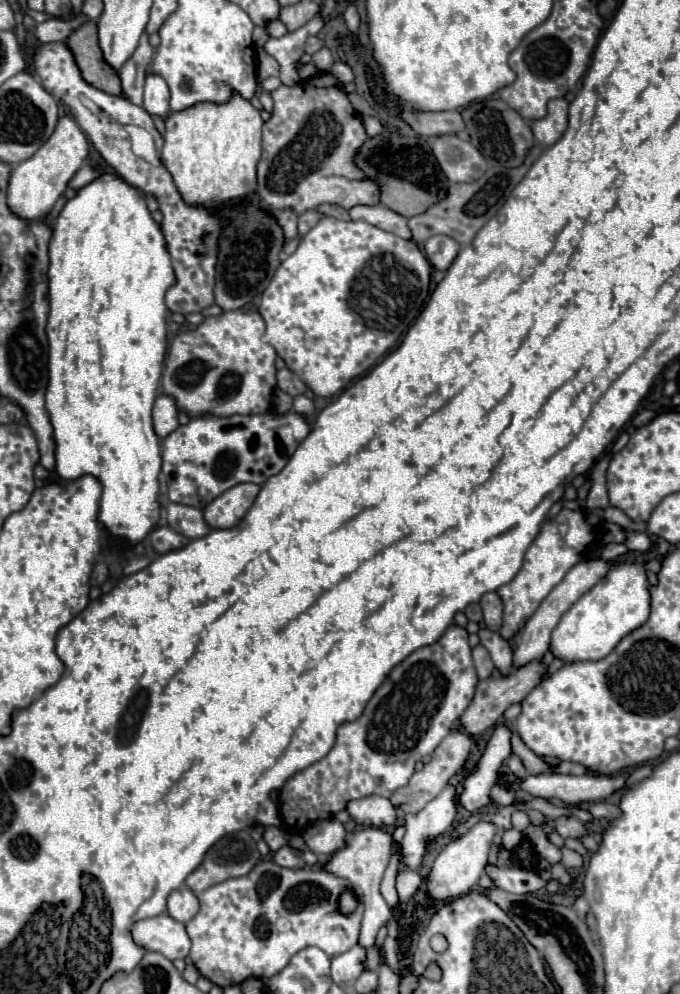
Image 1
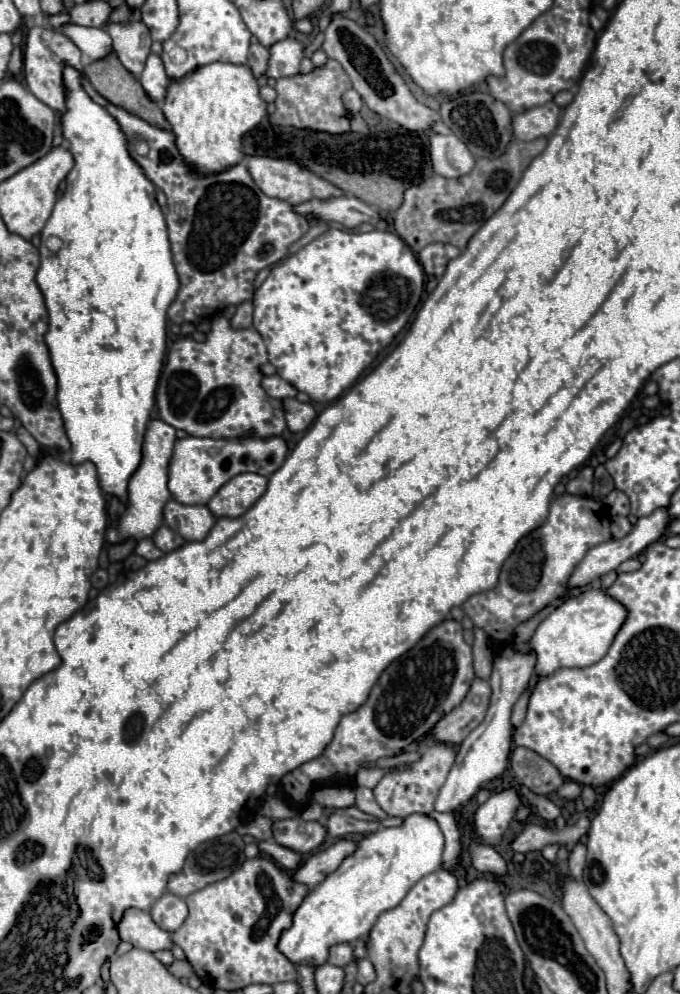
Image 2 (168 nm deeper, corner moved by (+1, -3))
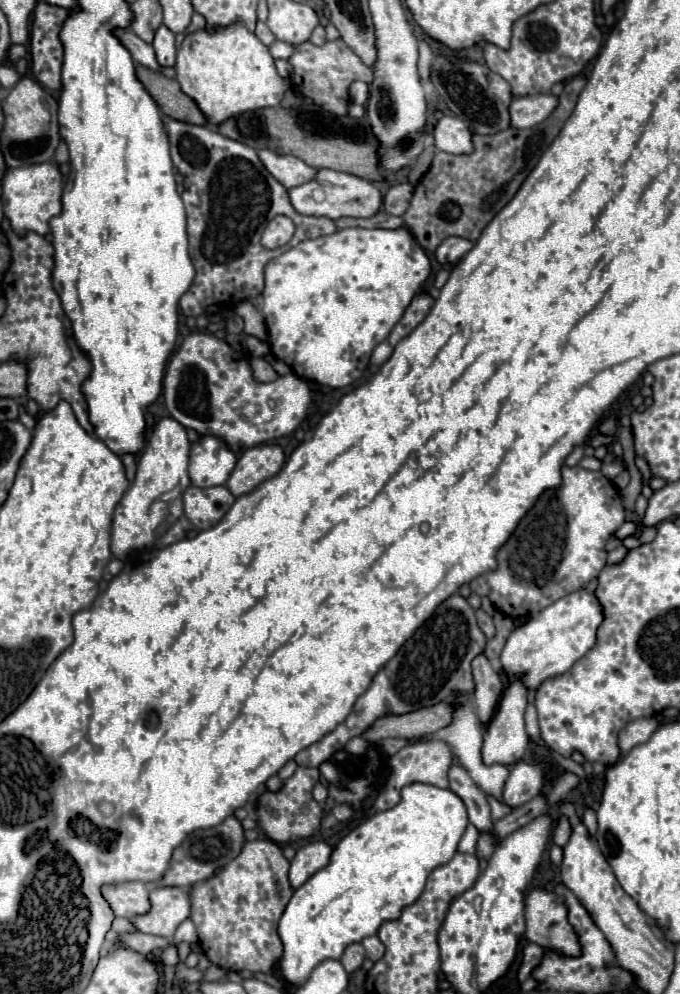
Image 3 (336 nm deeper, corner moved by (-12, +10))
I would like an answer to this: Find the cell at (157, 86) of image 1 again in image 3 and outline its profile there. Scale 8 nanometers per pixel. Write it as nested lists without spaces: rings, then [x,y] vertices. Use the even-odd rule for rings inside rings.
[[[159,26],[159,30],[155,32],[155,40],[153,40],[153,48],[157,54],[157,62],[163,68],[171,68],[175,66],[175,58],[177,58],[177,46],[175,46],[175,34],[165,28]]]

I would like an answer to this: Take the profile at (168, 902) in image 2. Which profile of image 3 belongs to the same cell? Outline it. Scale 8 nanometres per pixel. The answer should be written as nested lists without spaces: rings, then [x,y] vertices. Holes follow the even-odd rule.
[[[157,886],[149,894],[151,910],[145,916],[135,918],[139,932],[173,938],[175,928],[189,918],[191,898],[187,890],[175,886]]]

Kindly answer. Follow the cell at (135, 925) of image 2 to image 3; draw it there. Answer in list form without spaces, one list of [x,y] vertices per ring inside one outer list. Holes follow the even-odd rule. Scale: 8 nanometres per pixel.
[[[125,882],[117,886],[105,886],[103,896],[111,904],[115,916],[135,918],[151,910],[149,890],[141,882]]]

